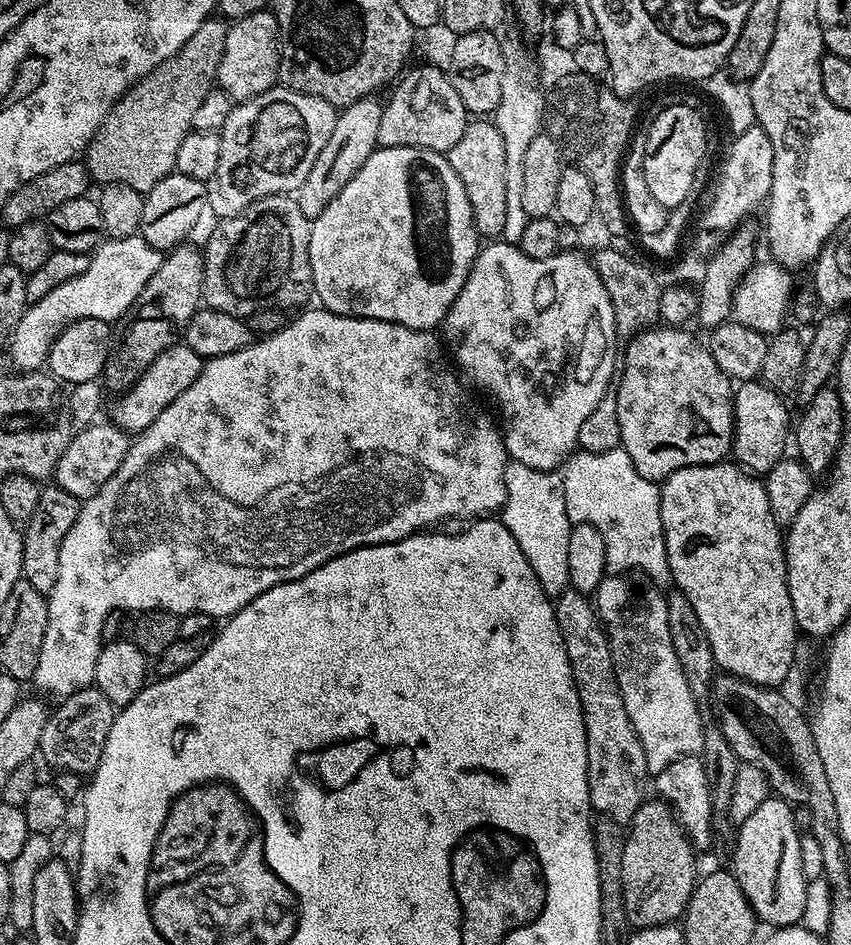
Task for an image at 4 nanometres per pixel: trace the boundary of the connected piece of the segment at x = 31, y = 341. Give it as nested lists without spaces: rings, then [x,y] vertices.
[[[139,234],[121,240],[105,239],[91,253],[82,274],[62,282],[62,286],[56,286],[45,297],[33,301],[24,309],[24,314],[10,337],[8,358],[13,369],[19,372],[39,371],[47,363],[53,342],[66,326],[75,321],[84,321],[86,318],[109,324],[119,321],[137,300],[146,282],[154,278],[154,270],[158,270],[161,259],[161,249],[150,246],[150,242],[143,240]]]

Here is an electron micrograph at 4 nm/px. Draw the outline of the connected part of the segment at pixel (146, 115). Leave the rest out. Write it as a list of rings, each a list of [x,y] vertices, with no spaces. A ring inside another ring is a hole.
[[[209,18],[166,62],[140,77],[116,99],[116,104],[98,126],[94,138],[82,153],[82,163],[97,185],[125,184],[147,194],[162,178],[172,175],[182,138],[191,132],[194,113],[202,98],[216,84],[218,62],[226,46],[229,25],[220,18]]]

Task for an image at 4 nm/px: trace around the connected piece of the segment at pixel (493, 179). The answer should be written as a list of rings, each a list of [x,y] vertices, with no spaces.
[[[488,118],[469,119],[462,138],[450,146],[446,155],[458,182],[462,182],[462,190],[466,190],[466,198],[470,198],[477,237],[500,238],[506,221],[506,151],[498,126]]]

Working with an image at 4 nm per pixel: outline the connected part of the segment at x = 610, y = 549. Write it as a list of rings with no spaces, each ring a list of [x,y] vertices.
[[[621,447],[606,450],[606,454],[577,450],[568,457],[562,475],[566,514],[573,525],[588,523],[602,534],[607,571],[612,574],[632,574],[635,568],[641,568],[655,587],[667,589],[672,584],[672,571],[666,558],[662,530],[661,485],[657,481],[642,478],[642,474],[634,470],[630,454],[626,454]]]

